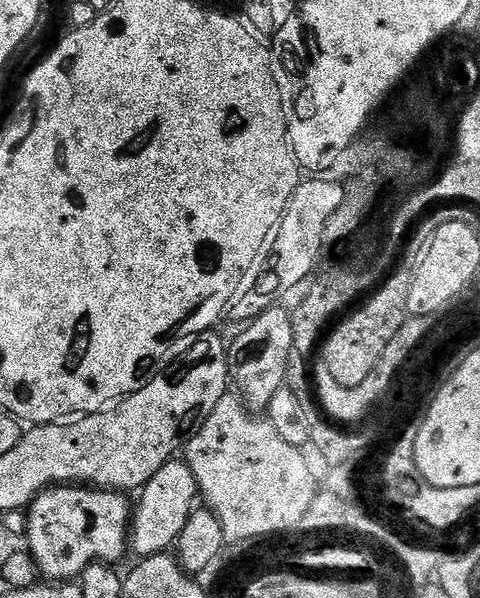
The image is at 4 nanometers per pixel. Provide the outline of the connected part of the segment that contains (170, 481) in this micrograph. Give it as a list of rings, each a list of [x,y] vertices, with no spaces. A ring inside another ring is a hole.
[[[173,458],[166,466],[162,466],[162,470],[158,470],[158,474],[154,474],[154,478],[150,478],[148,484],[139,489],[139,496],[140,501],[135,501],[130,525],[131,551],[136,551],[140,558],[167,553],[175,545],[182,534],[182,526],[186,526],[197,507],[196,473],[190,470],[183,459]]]

